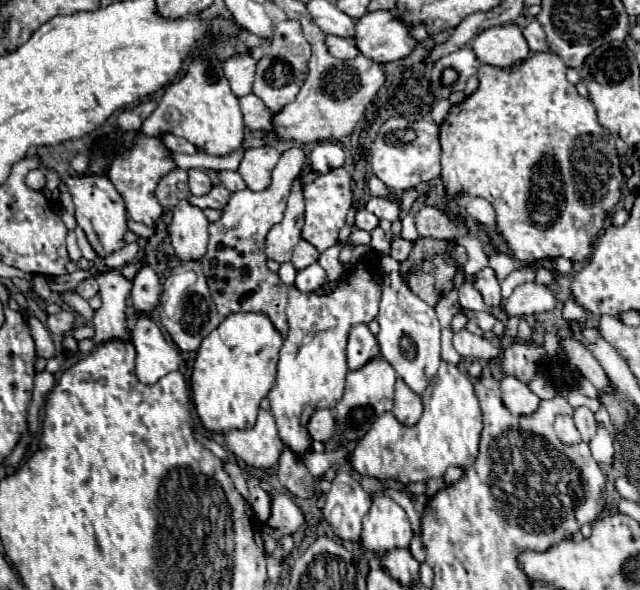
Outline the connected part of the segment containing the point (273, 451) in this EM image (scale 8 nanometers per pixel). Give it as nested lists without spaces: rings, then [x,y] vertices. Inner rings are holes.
[[[259,410],[257,424],[249,430],[231,430],[225,436],[227,448],[235,454],[235,458],[243,460],[247,466],[269,470],[277,464],[281,450],[285,444],[281,442],[275,420],[271,412]]]

